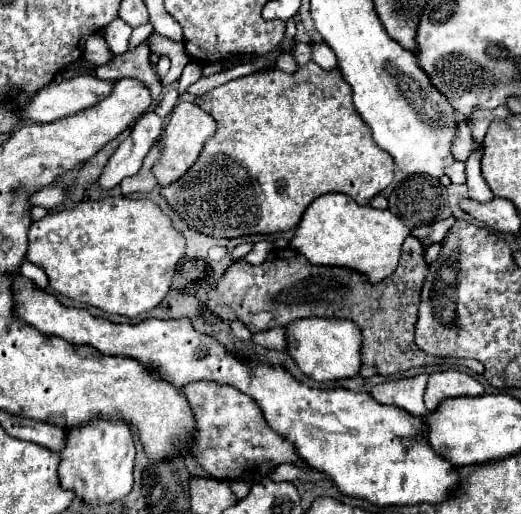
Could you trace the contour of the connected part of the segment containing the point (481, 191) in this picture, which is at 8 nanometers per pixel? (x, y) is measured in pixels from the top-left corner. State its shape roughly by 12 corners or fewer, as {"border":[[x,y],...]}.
{"border":[[482,143],[466,159],[468,195],[490,201],[494,195],[480,173]]}

